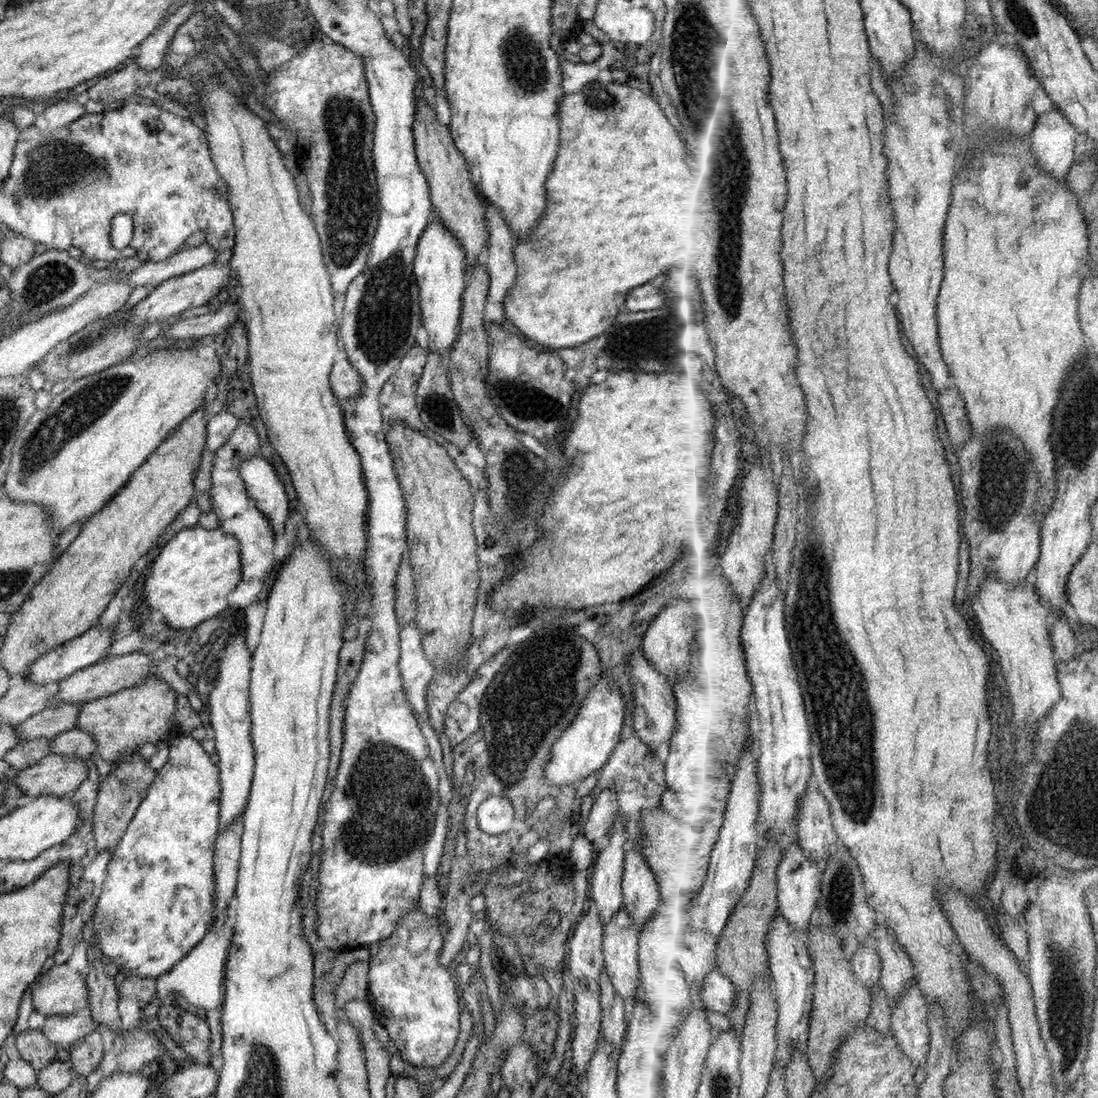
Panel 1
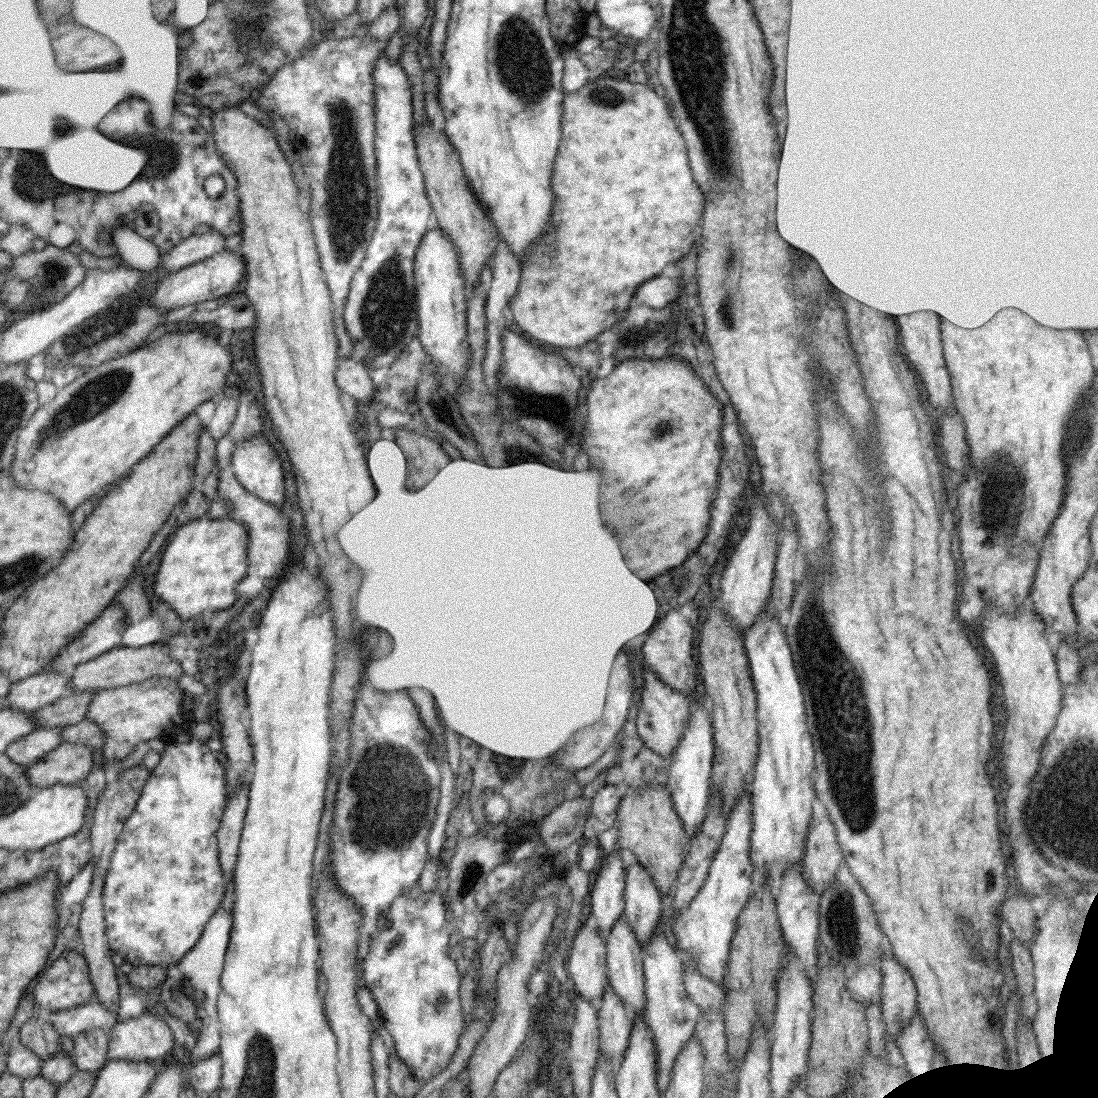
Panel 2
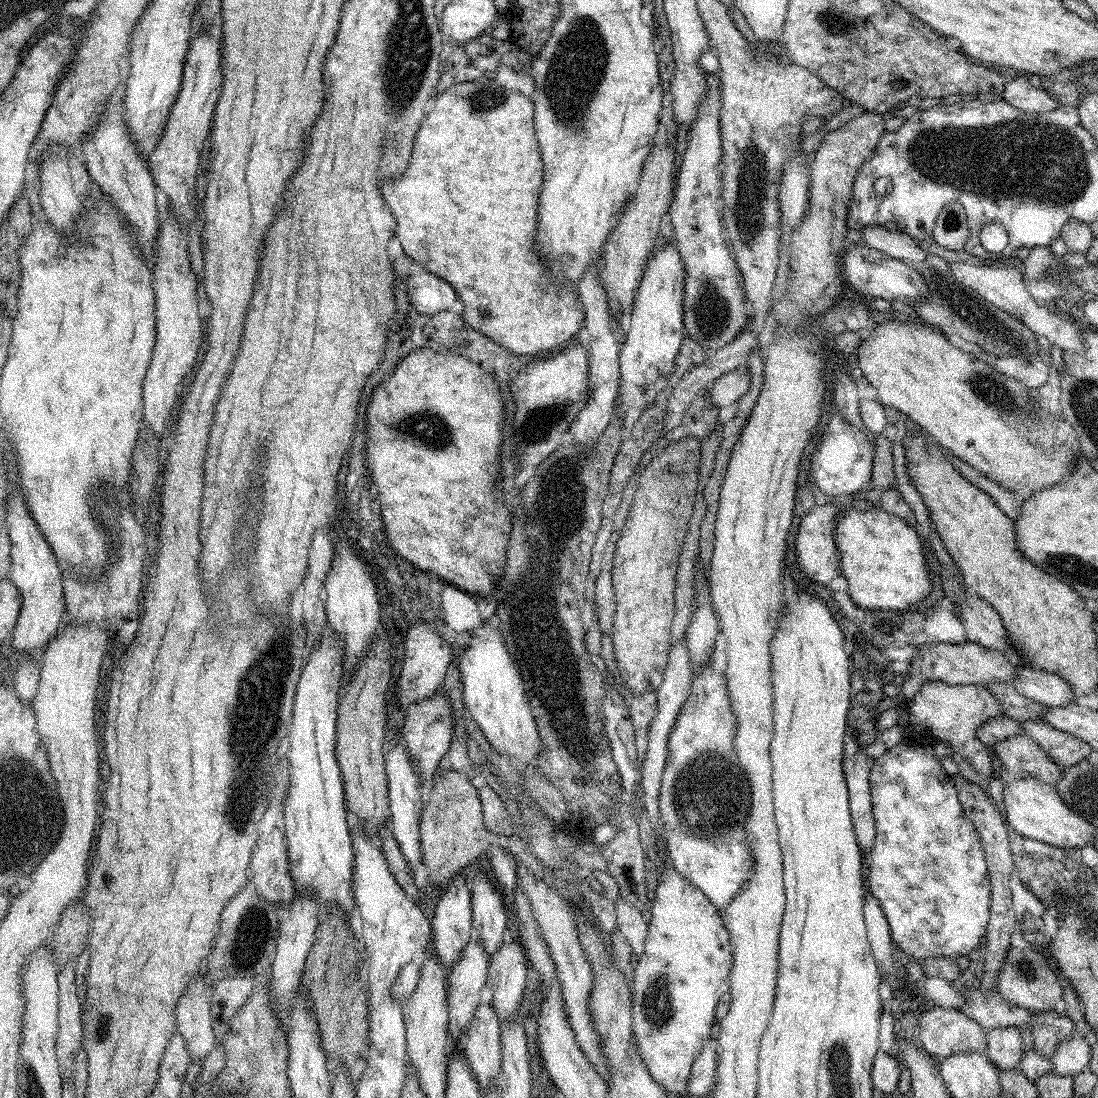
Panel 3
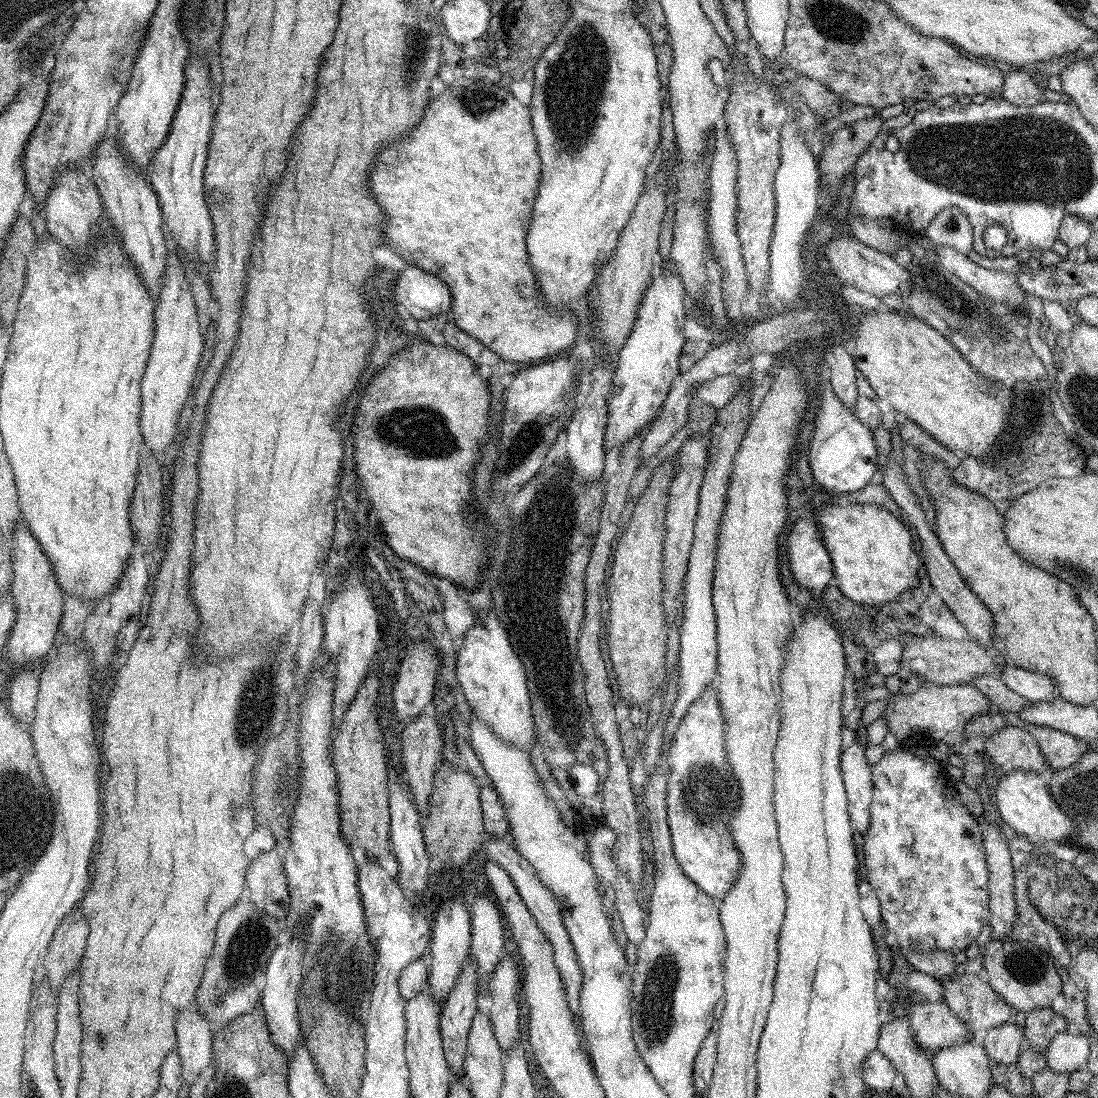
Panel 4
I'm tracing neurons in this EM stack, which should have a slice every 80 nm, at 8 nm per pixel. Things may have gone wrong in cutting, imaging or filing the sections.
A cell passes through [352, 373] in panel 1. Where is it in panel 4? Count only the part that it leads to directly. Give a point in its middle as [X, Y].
[717, 392]

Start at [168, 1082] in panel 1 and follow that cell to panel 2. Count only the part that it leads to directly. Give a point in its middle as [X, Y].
[205, 1077]

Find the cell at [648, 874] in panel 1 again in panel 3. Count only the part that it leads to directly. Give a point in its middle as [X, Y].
[451, 926]

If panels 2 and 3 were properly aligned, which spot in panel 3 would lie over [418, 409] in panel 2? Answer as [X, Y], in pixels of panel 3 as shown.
[679, 409]

